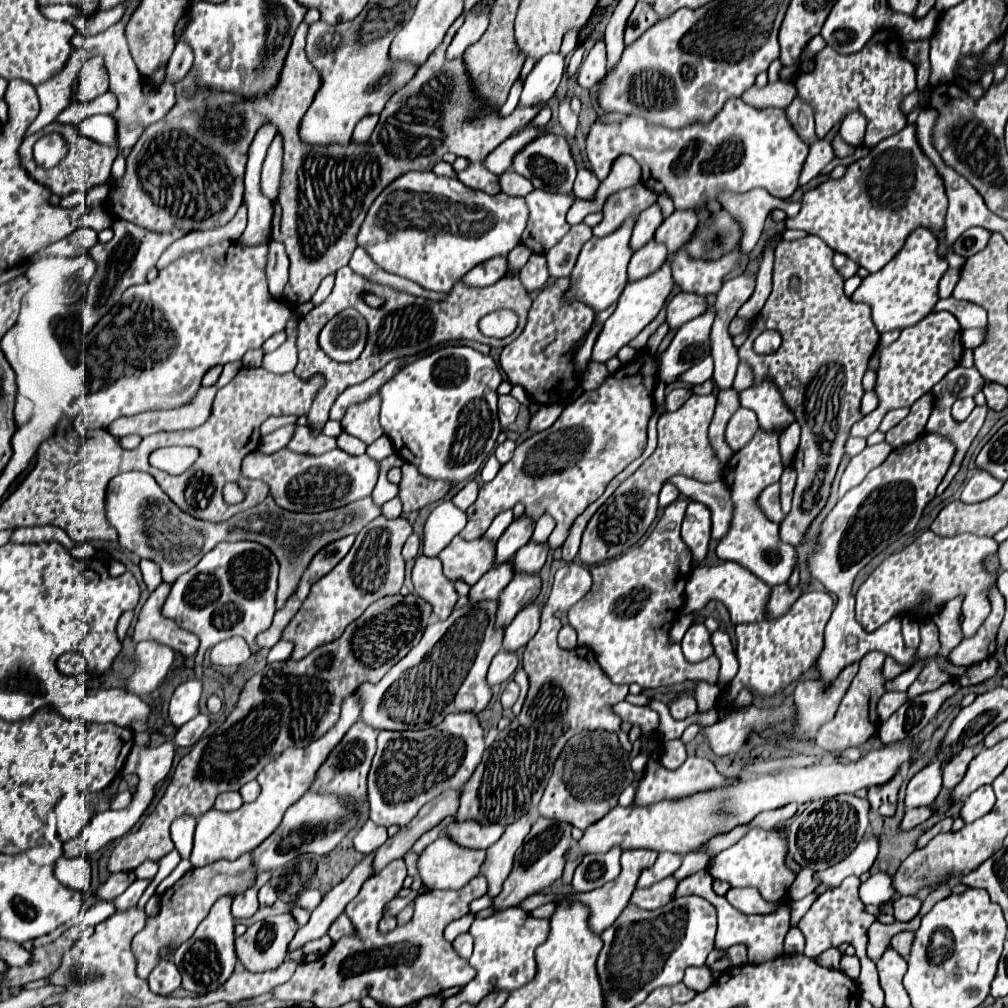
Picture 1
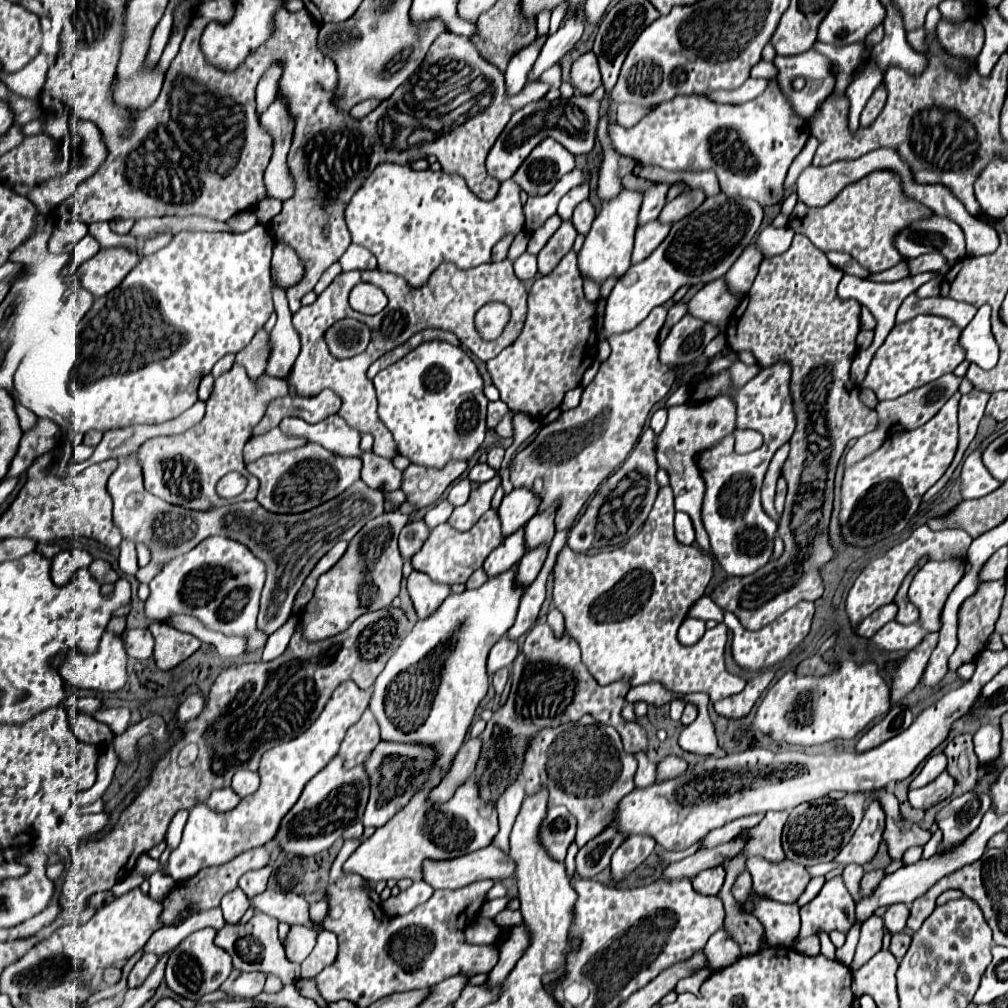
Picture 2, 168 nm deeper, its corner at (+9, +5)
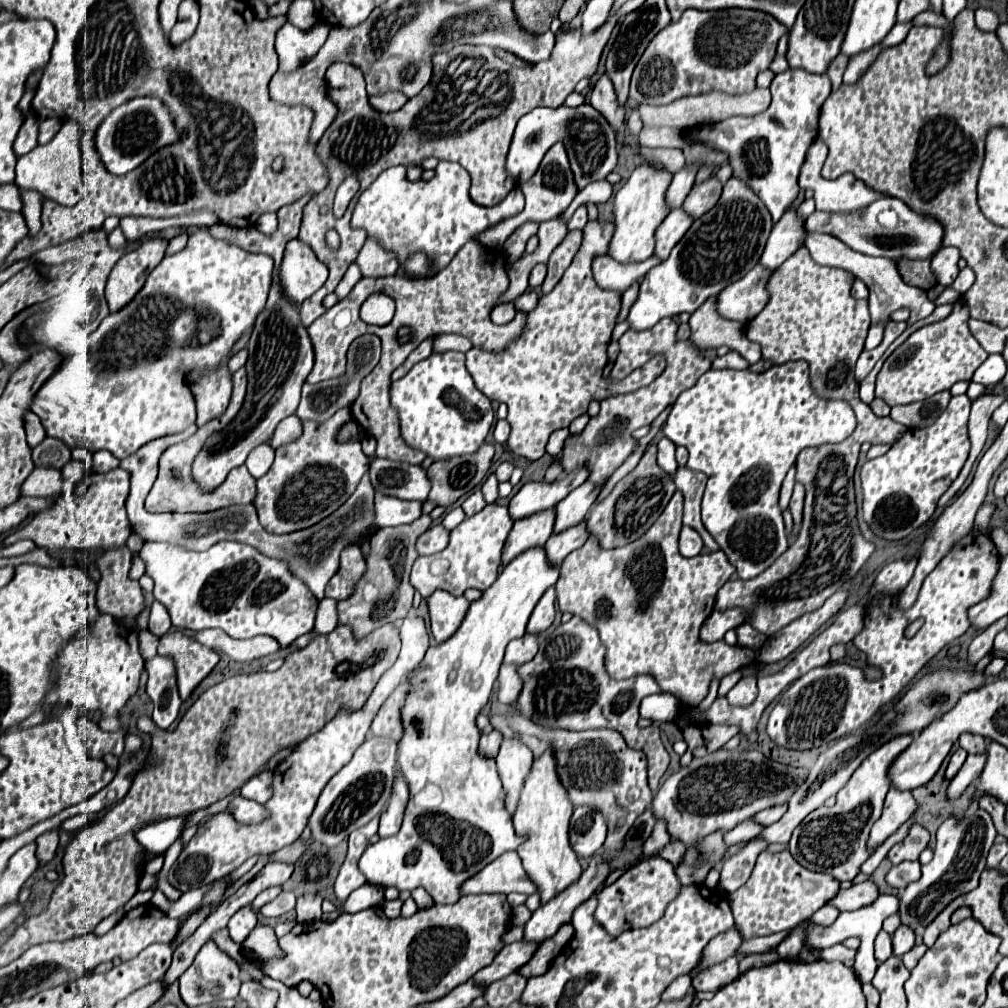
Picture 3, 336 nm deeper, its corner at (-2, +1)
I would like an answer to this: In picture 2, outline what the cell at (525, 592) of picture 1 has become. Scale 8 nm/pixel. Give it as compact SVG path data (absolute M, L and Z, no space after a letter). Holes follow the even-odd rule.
M541 543L541 547L537 547L537 551L527 551L523 555L523 559L517 565L517 585L527 587L535 581L537 573L541 571L541 567L547 559L547 551L549 551L549 543Z

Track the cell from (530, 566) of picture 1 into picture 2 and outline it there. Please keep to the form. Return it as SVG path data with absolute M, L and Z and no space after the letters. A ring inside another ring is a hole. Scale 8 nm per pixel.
M547 507L545 511L539 511L527 525L525 525L525 545L527 549L533 549L541 545L543 541L549 543L555 535L555 511L553 507Z

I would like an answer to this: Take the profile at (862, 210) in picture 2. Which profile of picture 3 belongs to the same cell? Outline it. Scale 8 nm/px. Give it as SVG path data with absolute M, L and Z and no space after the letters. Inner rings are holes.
M942 247L930 263L930 269L937 278L937 282L943 286L949 286L959 274L958 261L960 251L956 247Z

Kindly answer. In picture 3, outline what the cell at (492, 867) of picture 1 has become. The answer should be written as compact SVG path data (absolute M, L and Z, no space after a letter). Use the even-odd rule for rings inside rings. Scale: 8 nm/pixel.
M502 741L496 755L496 765L506 791L506 809L510 811L510 815L516 813L516 803L520 799L520 791L524 787L528 771L532 769L532 763L532 751L520 741Z

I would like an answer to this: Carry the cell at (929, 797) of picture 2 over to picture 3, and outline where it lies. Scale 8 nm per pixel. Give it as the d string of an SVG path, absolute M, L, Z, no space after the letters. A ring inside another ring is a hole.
M982 753L982 755L968 755L968 759L964 761L964 765L962 765L962 769L956 773L956 777L950 781L950 785L948 785L948 799L952 797L960 797L960 793L964 793L964 789L974 781L974 779L978 779L980 777L980 771L984 769L984 763L986 763L986 755Z

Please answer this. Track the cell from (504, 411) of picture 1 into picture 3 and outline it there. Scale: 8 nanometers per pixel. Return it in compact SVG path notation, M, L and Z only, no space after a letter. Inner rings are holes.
M498 419L496 421L496 427L494 427L494 439L498 443L506 443L508 433L510 433L510 423L506 419Z

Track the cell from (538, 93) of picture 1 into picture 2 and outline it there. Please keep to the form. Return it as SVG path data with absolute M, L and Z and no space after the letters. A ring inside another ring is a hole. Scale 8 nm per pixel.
M569 15L569 17L565 19L565 23L559 27L559 31L553 33L553 35L549 35L547 43L545 43L543 49L541 49L541 55L539 55L537 63L533 65L533 69L531 69L531 73L529 73L529 81L539 79L539 75L541 75L547 67L555 65L567 51L573 49L573 45L575 45L575 43L581 39L581 35L583 35L583 25L585 25L583 19L579 19L577 15Z

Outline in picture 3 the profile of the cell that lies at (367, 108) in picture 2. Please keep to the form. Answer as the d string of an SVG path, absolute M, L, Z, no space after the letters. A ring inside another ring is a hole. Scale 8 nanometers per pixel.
M388 91L388 93L384 93L384 95L370 97L368 101L370 101L370 105L372 105L376 111L380 111L380 113L392 113L392 111L398 111L408 99L406 99L402 93L398 93L398 91Z

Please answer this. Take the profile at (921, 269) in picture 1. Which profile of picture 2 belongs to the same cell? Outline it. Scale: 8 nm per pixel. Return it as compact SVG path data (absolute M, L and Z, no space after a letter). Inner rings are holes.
M941 279L927 281L925 285L921 285L917 289L917 297L937 297L939 295L939 285L941 285Z

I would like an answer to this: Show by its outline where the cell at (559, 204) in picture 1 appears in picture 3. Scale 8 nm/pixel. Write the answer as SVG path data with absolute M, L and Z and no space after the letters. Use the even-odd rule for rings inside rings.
M602 179L602 181L592 181L592 183L588 183L584 189L578 191L578 195L576 195L574 201L570 203L570 207L560 215L560 219L562 219L562 221L568 221L568 219L572 217L572 213L576 211L576 207L580 207L582 203L596 203L596 205L598 205L598 203L608 201L610 195L612 195L612 185L610 185L606 179Z

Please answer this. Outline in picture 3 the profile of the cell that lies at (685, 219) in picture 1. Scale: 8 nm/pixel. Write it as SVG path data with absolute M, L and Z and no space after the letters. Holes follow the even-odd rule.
M710 177L708 181L692 187L692 191L688 193L682 209L692 219L698 219L698 217L702 217L706 211L710 211L718 203L720 193L722 193L722 185L718 183L718 179Z

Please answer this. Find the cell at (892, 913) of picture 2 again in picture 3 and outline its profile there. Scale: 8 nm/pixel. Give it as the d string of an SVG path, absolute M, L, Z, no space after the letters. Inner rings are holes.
M900 925L892 935L892 945L896 955L904 955L914 947L914 931L908 925Z

